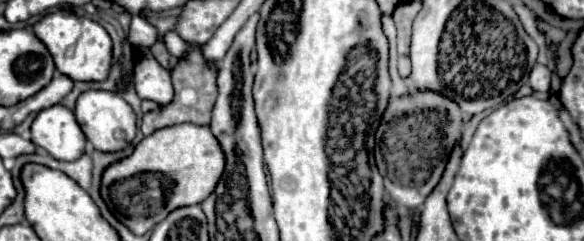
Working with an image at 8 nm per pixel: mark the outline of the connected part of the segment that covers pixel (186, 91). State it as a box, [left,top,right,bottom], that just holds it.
[140,47,216,135]

